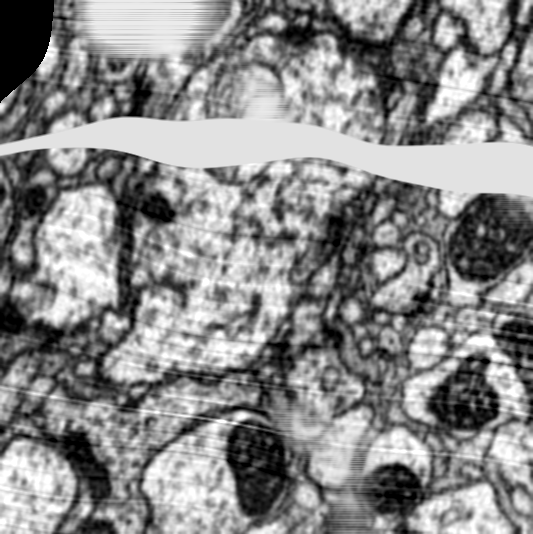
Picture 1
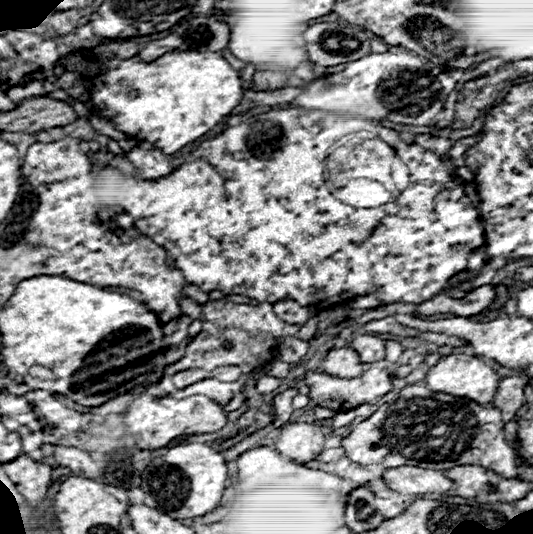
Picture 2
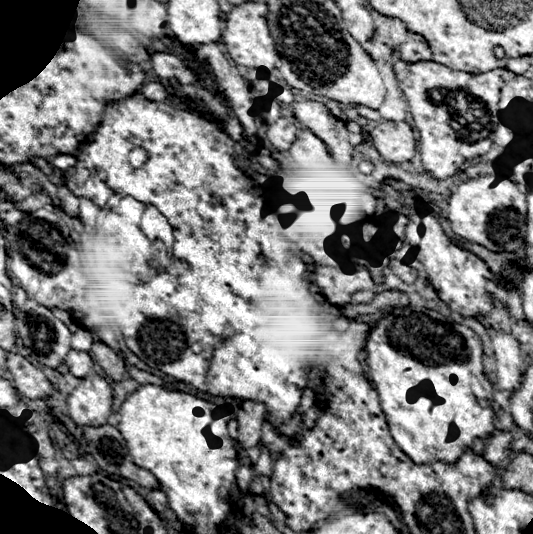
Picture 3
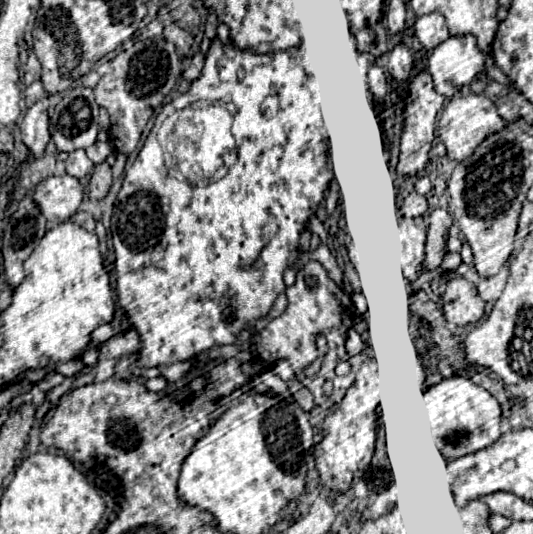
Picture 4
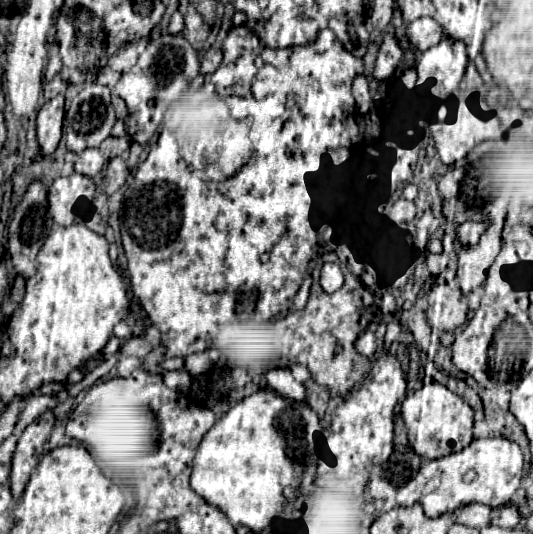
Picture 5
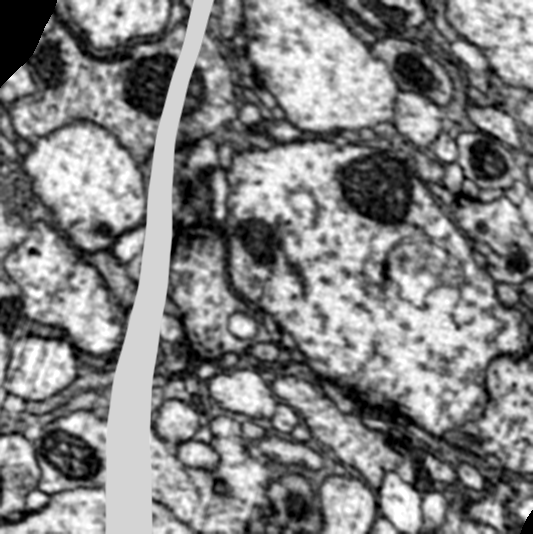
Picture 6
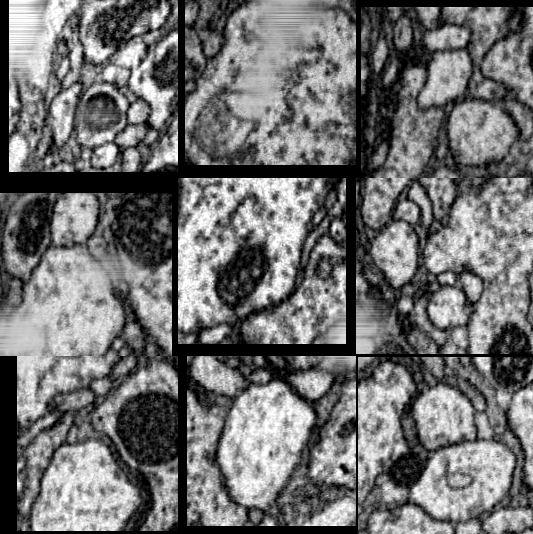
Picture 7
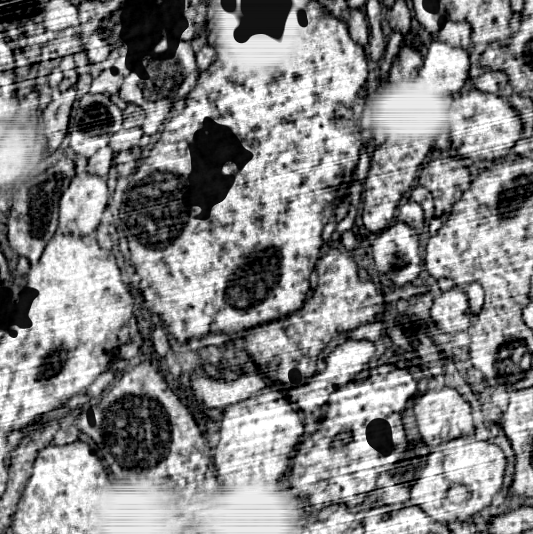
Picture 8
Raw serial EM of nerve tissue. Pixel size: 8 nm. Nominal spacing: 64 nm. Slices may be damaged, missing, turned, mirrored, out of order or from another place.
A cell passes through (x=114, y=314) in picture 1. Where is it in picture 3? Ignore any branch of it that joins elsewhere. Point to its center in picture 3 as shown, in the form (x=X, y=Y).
(x=251, y=417)

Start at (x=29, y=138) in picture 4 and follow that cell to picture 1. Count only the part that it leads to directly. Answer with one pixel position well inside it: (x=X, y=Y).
(x=78, y=49)

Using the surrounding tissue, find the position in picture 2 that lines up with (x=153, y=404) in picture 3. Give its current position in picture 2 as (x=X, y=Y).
(x=216, y=97)

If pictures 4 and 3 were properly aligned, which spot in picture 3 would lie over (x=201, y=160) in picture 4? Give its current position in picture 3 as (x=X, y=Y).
(x=147, y=248)

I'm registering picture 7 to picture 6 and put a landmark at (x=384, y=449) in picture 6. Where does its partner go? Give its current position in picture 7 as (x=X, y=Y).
(x=401, y=115)

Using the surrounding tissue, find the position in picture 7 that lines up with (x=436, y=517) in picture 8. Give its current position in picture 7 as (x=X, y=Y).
(x=438, y=517)

